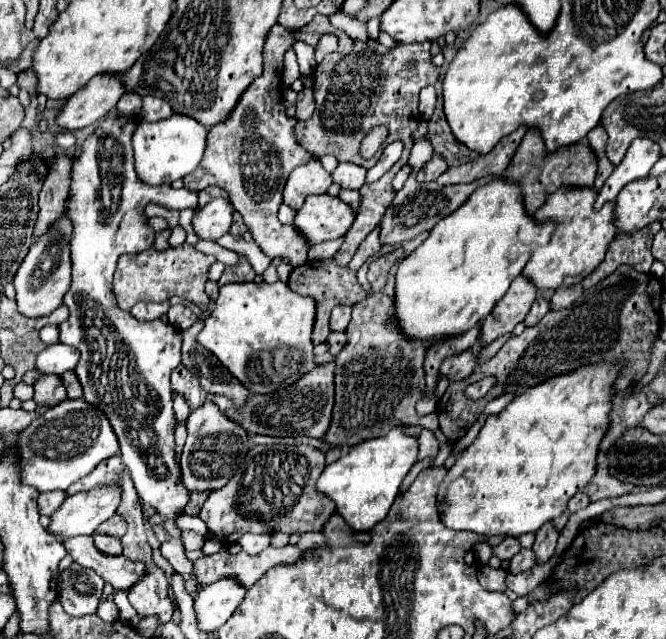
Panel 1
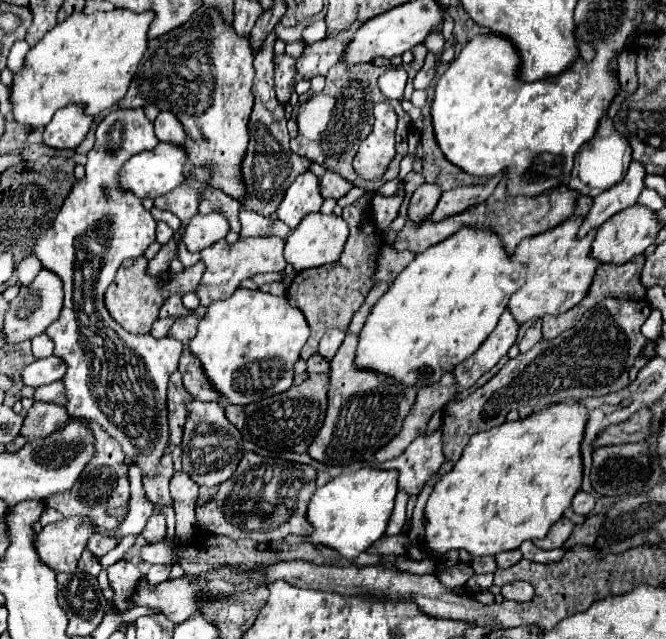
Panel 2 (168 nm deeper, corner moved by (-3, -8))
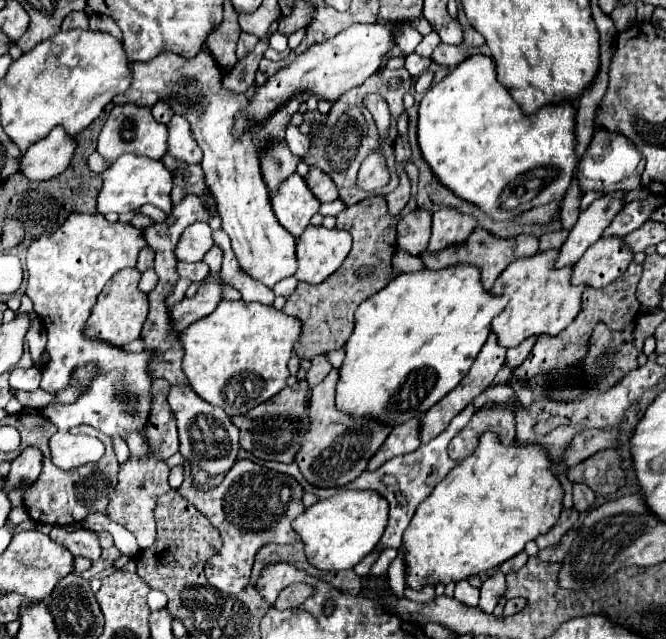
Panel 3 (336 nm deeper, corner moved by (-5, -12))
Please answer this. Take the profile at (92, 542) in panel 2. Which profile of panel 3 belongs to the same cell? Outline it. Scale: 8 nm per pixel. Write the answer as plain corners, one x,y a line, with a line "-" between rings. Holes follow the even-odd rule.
55,526
51,530
51,538
59,544
63,544
73,556
85,556
89,560
99,560
101,558
101,546
99,546
99,540
97,536
91,532
91,530
77,530
73,534
69,532
63,532
63,528

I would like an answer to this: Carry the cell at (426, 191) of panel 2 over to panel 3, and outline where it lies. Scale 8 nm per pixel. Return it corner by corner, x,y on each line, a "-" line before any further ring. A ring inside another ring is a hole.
417,208
413,214
407,214
397,224
397,244
401,250
407,250
413,256
419,256
431,236
431,212

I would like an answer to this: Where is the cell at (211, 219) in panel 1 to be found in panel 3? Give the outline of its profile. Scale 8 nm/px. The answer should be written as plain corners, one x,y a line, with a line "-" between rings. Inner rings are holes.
195,222
187,226
185,232
181,234
175,254
177,254
177,260
183,260
183,262
199,262
211,250
211,246
213,246
213,236
211,236
209,224

